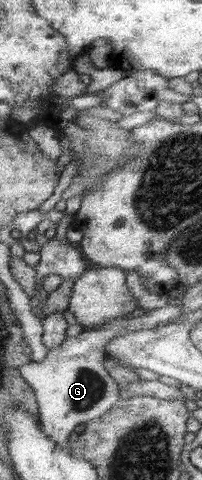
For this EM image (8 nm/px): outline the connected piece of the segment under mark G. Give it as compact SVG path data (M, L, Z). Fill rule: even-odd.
M183 302L166 304L159 309L149 312L140 312L128 318L105 322L96 328L83 331L80 334L68 337L58 348L50 350L44 362L32 361L21 366L22 377L29 382L36 392L37 402L41 413L42 427L50 440L62 449L71 451L68 438L78 424L97 420L107 414L121 399L119 384L104 368L106 360L106 346L114 336L134 330L154 330L174 322L182 316Z

